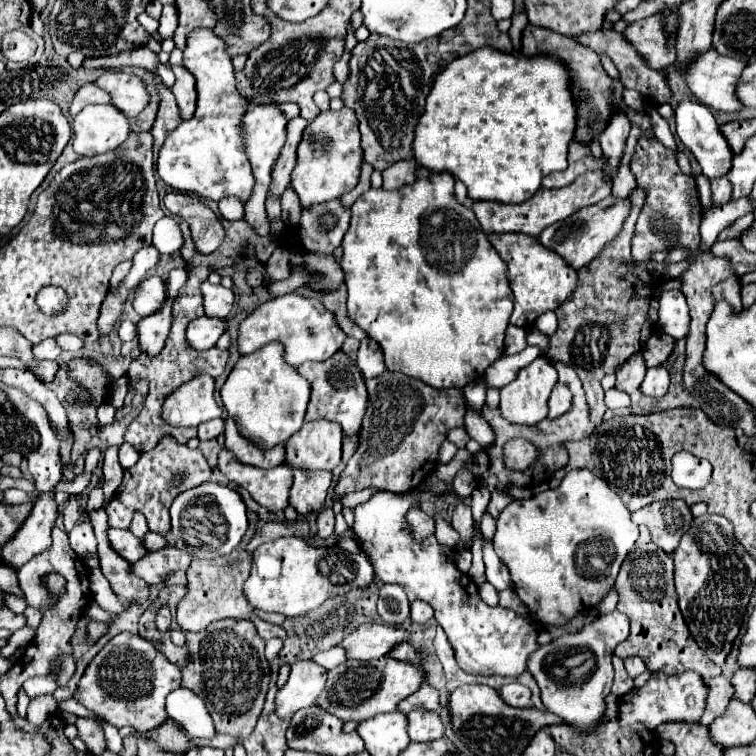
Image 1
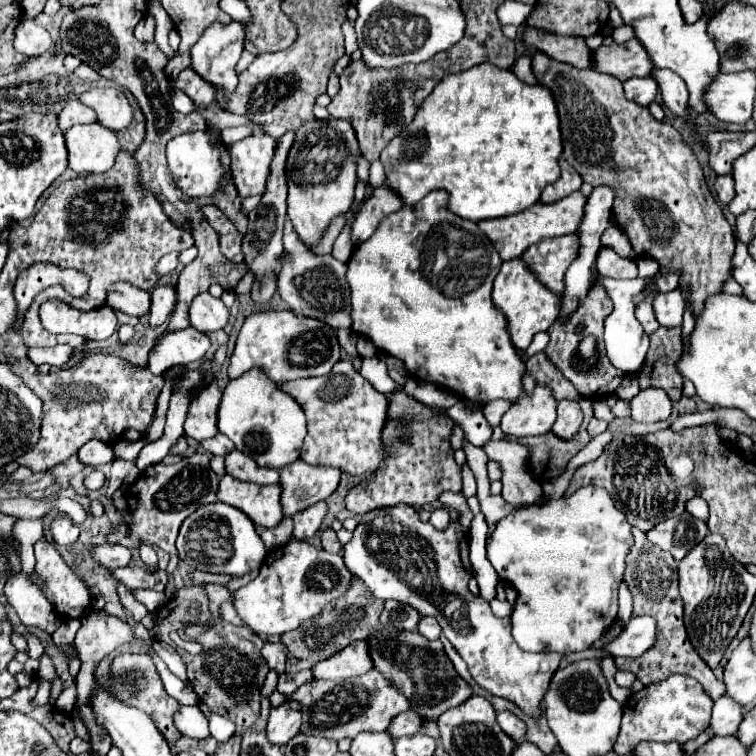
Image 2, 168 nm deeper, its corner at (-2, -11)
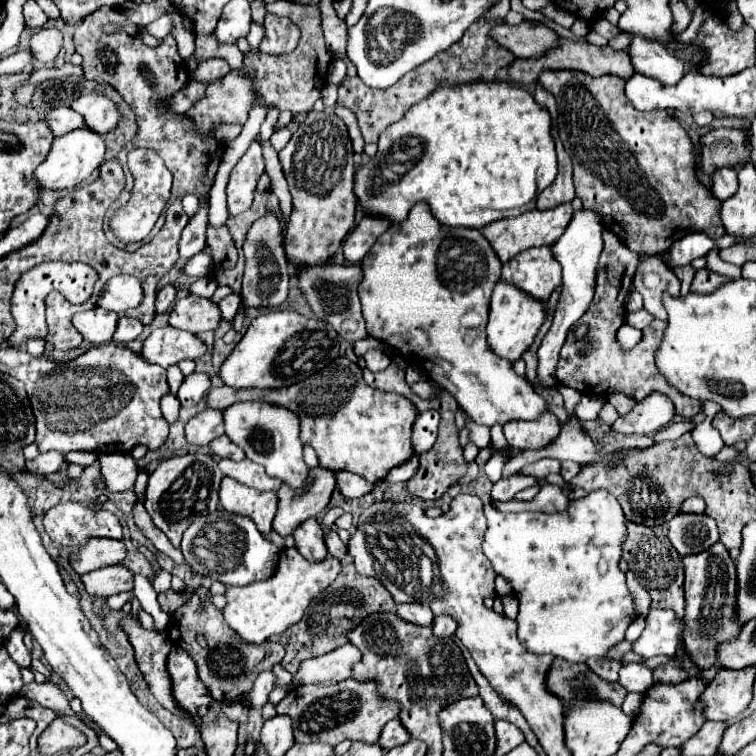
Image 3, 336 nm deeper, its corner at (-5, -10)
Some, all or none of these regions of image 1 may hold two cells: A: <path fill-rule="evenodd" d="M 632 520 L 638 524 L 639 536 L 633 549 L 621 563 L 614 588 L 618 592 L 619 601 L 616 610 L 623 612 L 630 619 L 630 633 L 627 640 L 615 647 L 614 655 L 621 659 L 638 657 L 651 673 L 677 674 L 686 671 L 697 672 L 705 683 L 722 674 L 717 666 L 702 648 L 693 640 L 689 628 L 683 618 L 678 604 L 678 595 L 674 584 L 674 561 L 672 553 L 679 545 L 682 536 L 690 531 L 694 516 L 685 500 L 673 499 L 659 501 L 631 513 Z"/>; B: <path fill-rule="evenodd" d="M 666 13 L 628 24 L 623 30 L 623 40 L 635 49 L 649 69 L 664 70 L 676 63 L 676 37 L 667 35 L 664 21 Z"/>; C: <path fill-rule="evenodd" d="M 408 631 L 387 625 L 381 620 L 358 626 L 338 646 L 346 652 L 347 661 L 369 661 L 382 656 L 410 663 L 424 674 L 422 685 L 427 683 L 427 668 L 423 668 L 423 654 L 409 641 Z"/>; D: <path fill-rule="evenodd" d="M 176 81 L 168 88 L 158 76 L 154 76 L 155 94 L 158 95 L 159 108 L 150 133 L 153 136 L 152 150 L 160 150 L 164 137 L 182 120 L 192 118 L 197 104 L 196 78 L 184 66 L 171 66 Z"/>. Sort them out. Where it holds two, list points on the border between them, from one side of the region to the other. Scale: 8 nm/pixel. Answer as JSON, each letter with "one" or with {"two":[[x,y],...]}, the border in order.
{"A":{"two":[[638,525],[643,524],[649,530],[650,537],[671,555]]},"B":"one","C":{"two":[[408,641],[401,640],[385,654]]},"D":{"two":[[171,89],[176,104],[182,119]]}}

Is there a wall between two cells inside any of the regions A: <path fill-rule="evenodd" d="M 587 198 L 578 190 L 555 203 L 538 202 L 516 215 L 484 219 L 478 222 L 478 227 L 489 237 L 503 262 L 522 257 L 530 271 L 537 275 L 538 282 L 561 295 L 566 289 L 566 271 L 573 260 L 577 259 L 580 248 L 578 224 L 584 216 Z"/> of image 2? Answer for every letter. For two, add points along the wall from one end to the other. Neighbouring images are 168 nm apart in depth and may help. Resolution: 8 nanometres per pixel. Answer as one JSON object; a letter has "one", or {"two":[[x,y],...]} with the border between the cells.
{"A":{"two":[[577,232],[543,238],[535,242],[522,256]]}}

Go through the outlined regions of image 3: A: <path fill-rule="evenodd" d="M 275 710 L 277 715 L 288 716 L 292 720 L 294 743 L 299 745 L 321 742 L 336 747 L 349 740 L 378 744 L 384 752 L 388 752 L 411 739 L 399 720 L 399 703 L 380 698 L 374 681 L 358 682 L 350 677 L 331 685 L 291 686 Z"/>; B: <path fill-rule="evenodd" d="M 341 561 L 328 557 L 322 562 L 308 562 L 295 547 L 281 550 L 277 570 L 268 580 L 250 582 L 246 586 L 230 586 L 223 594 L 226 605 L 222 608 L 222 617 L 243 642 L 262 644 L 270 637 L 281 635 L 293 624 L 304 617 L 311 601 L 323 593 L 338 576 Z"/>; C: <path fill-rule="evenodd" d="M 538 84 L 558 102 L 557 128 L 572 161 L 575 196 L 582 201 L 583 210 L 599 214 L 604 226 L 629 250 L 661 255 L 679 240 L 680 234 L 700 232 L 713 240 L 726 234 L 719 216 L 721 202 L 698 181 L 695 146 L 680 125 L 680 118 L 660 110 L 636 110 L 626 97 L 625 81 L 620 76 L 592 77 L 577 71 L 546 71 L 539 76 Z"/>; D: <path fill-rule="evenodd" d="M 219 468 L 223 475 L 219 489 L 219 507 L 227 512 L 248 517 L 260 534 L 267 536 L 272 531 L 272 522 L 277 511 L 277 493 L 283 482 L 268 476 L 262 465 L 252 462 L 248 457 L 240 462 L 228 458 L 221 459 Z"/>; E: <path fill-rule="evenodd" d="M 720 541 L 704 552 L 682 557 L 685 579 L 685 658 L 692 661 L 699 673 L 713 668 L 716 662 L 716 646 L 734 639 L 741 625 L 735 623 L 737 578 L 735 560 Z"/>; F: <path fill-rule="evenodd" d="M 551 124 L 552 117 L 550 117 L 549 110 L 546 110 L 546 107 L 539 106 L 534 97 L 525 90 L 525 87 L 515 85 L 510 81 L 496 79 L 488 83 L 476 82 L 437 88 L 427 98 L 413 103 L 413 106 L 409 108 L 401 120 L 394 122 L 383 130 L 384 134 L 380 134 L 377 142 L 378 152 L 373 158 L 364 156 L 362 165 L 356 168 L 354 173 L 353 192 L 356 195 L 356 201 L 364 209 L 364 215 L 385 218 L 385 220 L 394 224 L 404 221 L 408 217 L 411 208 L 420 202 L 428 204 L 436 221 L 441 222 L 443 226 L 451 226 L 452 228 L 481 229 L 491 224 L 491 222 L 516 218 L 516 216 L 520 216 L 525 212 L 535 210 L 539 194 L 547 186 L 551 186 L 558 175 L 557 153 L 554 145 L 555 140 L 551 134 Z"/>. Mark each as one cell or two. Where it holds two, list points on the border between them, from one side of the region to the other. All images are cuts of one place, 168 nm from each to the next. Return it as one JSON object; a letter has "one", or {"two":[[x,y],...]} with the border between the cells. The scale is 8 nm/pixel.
{"A":{"two":[[398,717],[390,719],[381,728],[377,743]]},"B":"one","C":"one","D":{"two":[[223,477],[231,477],[250,487],[271,490],[276,493]]},"E":"one","F":"one"}

